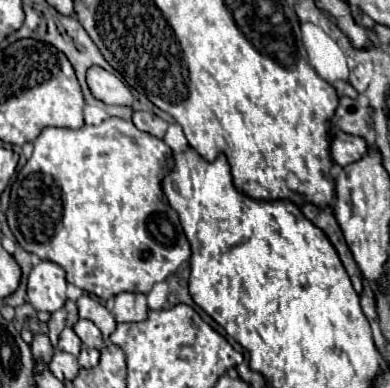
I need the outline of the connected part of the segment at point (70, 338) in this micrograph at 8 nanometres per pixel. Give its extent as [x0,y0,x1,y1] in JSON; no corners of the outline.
[58,328,82,356]

